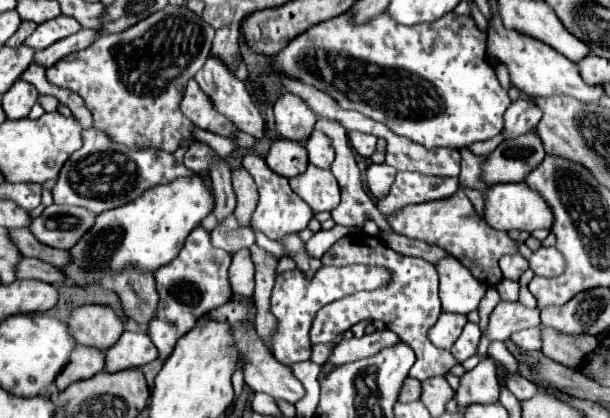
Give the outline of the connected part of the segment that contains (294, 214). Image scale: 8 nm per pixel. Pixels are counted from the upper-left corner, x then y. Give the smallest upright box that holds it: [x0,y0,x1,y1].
[241,155,313,239]

